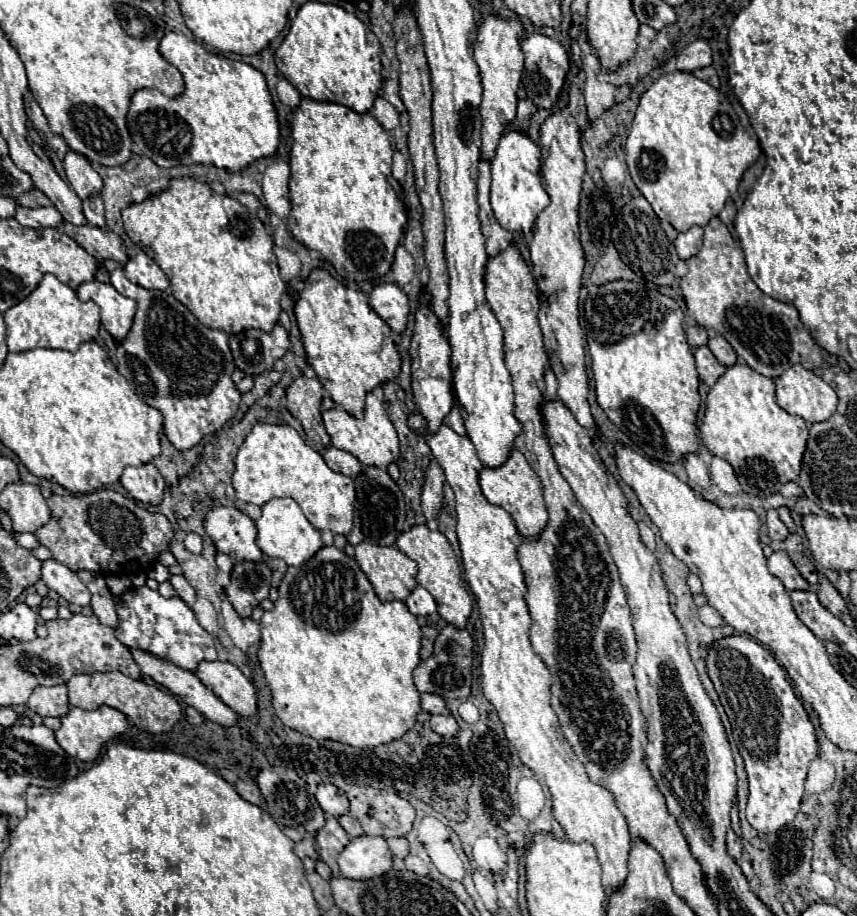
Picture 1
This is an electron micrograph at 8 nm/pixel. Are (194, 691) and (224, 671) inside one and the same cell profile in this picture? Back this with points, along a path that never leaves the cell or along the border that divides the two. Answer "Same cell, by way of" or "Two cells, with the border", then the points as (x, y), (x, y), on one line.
Two cells, with the border (194, 671), (195, 676), (221, 702), (224, 702), (231, 710), (234, 710), (238, 716)

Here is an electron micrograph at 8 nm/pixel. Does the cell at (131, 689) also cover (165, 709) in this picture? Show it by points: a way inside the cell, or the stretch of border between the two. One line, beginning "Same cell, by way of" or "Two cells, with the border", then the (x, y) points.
Same cell, by way of (137, 686), (157, 709)

